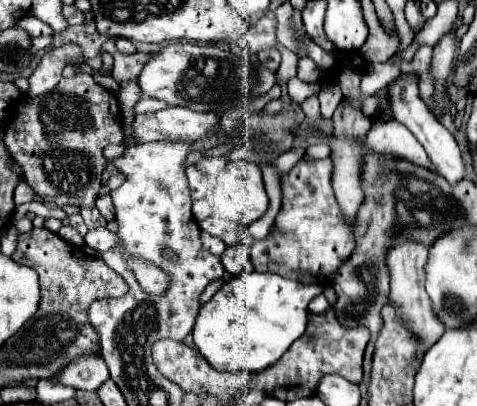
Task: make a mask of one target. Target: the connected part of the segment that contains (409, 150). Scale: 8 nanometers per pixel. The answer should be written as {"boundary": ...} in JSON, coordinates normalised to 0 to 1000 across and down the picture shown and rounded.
{"boundary":[[[792,300],[784,305],[771,330],[763,355],[780,369],[792,374],[822,374],[843,389],[855,389],[860,399],[893,414],[910,414],[885,365],[885,355],[868,340],[868,330],[839,300]]]}

